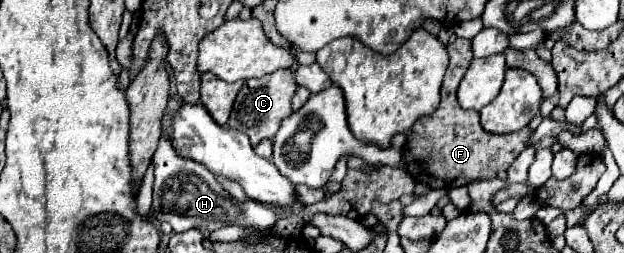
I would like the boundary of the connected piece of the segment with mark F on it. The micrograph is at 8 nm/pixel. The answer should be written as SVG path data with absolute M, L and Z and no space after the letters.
M455 39L447 45L447 53L451 57L451 63L445 73L445 81L441 87L441 105L437 113L431 113L429 117L421 117L417 125L413 125L413 135L407 141L403 149L403 157L407 163L407 169L411 177L419 183L425 183L431 189L453 189L461 185L469 185L477 179L493 179L499 171L507 171L509 165L515 161L515 157L531 147L529 141L531 129L523 129L521 133L511 135L489 135L479 125L479 113L477 111L463 111L457 103L457 87L463 79L471 59L471 41L469 39Z

